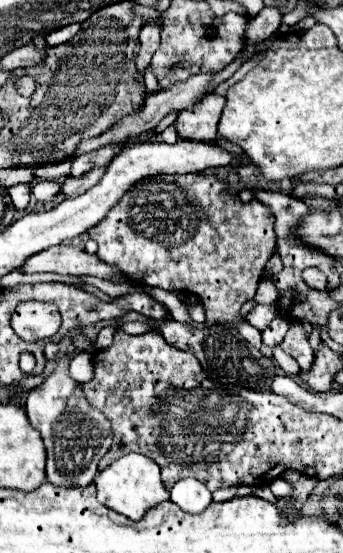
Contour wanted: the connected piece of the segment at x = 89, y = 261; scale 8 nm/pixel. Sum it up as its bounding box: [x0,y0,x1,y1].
[20,246,120,280]

